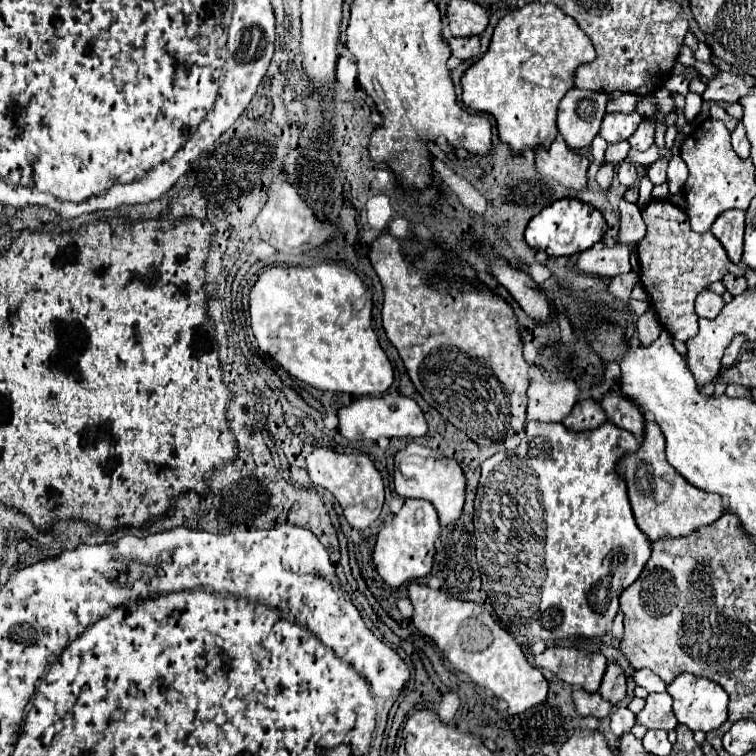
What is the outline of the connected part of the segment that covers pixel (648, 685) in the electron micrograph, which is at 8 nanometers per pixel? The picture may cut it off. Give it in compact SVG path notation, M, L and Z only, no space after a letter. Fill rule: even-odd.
M639 669L637 673L633 673L633 681L635 681L639 687L647 689L649 693L651 693L651 691L665 691L665 687L667 687L653 671L647 671L647 669Z

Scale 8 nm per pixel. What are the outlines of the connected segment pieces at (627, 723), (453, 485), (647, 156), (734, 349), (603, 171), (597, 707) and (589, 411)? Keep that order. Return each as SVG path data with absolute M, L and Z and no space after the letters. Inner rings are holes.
M619 707L613 715L611 715L611 731L617 735L617 737L621 737L623 733L627 733L627 731L631 731L631 727L635 725L635 715L625 707Z
M409 443L405 449L401 449L395 455L395 467L397 473L393 473L393 483L395 483L395 491L401 497L425 499L433 503L441 525L449 525L461 515L463 499L465 499L465 475L455 459L443 457L437 450Z
M653 145L653 147L647 149L647 151L637 151L637 149L631 149L631 151L629 151L629 161L631 161L633 165L645 165L645 167L649 167L657 157L659 157L657 145Z
M737 339L737 341L731 343L731 347L725 349L725 355L723 355L723 361L721 361L723 367L731 367L731 365L737 363L737 359L739 359L739 351L741 351L741 345L743 345L743 343Z
M603 163L603 165L599 167L595 179L597 179L597 183L599 183L603 189L609 187L609 183L611 183L611 179L613 179L613 171L615 171L615 167L613 167L611 163Z
M583 689L573 691L573 703L575 703L575 709L581 717L593 715L597 719L611 715L611 707L613 707L609 701L603 701L599 693L587 693Z
M585 399L575 403L575 407L571 409L571 415L567 415L567 419L563 419L561 423L571 431L585 431L585 429L595 429L605 421L607 417L601 405L593 399Z

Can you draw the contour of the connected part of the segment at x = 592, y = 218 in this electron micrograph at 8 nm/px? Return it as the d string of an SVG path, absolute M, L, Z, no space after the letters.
M561 199L551 207L545 207L539 215L535 215L535 219L531 219L525 229L525 241L531 249L543 251L549 257L571 257L599 243L605 231L607 223L593 205L587 205L579 199Z

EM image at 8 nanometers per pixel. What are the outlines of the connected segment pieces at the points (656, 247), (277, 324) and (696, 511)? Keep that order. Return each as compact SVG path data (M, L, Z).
M653 199L643 207L643 219L647 223L647 235L639 243L641 283L651 299L659 323L679 341L687 341L697 331L695 299L713 281L719 281L725 273L739 271L727 259L719 241L707 233L695 233L687 223L687 213L667 199Z
M331 263L313 267L271 267L257 279L249 293L251 329L263 353L269 353L293 377L315 389L379 397L393 383L393 367L371 327L371 309L371 293L359 275Z
M645 421L645 435L637 451L627 453L617 463L617 473L625 479L629 501L633 507L635 521L639 529L651 539L659 537L679 537L689 535L691 531L699 529L701 525L709 525L723 515L721 497L715 493L699 491L691 487L683 475L679 475L665 459L665 439L657 423Z

